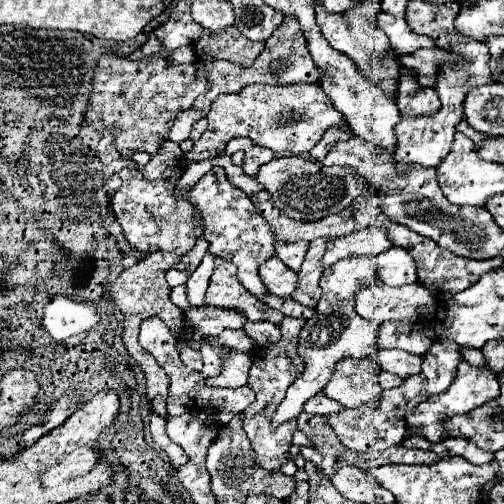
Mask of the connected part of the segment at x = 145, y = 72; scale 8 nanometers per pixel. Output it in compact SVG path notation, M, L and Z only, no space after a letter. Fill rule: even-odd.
M104 54L94 72L86 122L96 130L116 128L114 138L122 156L132 158L134 152L148 152L154 156L160 144L168 140L174 116L182 108L190 108L190 104L206 90L206 78L196 78L196 64L170 66L158 56L134 62L114 54Z

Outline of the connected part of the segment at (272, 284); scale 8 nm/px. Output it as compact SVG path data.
M278 256L266 260L266 264L260 268L260 276L268 292L280 298L290 298L298 286L298 272L290 270Z

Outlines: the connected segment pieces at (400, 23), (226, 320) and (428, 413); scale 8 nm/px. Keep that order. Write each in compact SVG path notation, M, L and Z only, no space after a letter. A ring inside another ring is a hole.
M380 12L378 26L386 32L386 36L390 38L390 46L398 54L410 54L420 48L432 48L432 40L428 36L420 36L412 32L404 18L394 18L386 12Z
M212 306L190 308L186 316L190 316L190 324L194 324L196 336L218 336L226 328L242 328L248 322L248 318L240 310Z
M462 362L458 366L458 374L452 380L450 388L438 396L430 396L428 400L424 400L422 404L418 404L418 408L414 412L410 412L406 416L406 424L410 428L418 430L418 436L430 440L430 442L442 442L448 438L448 430L444 428L444 422L456 414L468 414L474 408L494 400L500 396L500 382L498 376L494 372L490 372L488 368L474 368L468 362Z

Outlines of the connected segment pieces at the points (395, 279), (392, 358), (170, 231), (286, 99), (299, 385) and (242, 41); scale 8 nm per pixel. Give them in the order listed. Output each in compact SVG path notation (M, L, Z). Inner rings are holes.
M396 246L376 258L376 272L388 286L404 286L418 282L414 258L404 248Z
M380 350L378 352L380 368L390 372L390 374L398 374L402 378L420 374L422 372L422 362L424 362L422 356L402 352L402 350Z
M124 168L120 172L122 186L112 196L112 210L116 220L124 228L126 240L140 252L176 252L180 256L194 248L196 240L202 236L202 220L196 208L188 202L188 190L182 198L174 198L176 186L168 180L148 182L138 170Z
M252 84L234 94L220 94L212 102L212 110L206 118L208 130L198 142L194 142L192 150L186 154L188 162L200 162L220 156L226 144L238 136L246 136L264 148L270 148L272 152L298 156L310 152L324 136L326 128L346 124L346 120L332 106L330 98L324 94L320 84Z
M360 256L340 260L332 264L330 268L324 270L320 288L322 288L322 298L314 308L314 316L304 324L300 332L300 342L298 342L298 354L306 364L306 370L300 374L300 378L290 384L286 398L280 402L272 424L282 424L292 418L298 418L302 412L302 406L306 400L316 396L328 382L334 372L334 366L342 358L366 358L370 354L378 352L376 340L378 340L378 326L368 322L366 318L358 316L354 306L354 296L364 288L368 278L368 262Z
M236 26L226 28L226 32L204 32L194 46L198 60L228 60L242 68L254 64L260 56L264 42L252 42L242 35Z

